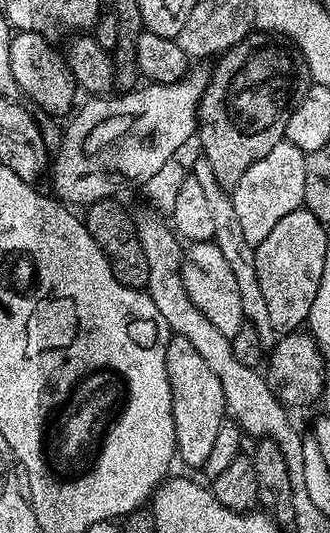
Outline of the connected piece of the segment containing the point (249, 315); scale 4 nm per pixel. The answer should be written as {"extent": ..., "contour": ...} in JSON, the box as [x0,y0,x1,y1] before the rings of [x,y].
{"extent":[192,171,276,349],"contour":[[[198,171],[192,178],[200,181],[200,186],[204,189],[216,225],[216,233],[212,241],[218,246],[220,253],[224,253],[224,258],[232,268],[232,274],[236,276],[236,286],[240,288],[240,305],[244,305],[246,322],[260,333],[263,348],[269,349],[274,346],[276,336],[272,329],[272,321],[268,321],[268,309],[264,305],[264,296],[260,293],[260,281],[256,281],[254,247],[248,241],[244,241],[244,233],[240,230],[240,220],[236,217],[231,192],[220,186],[216,181],[216,173],[212,171]]]}

